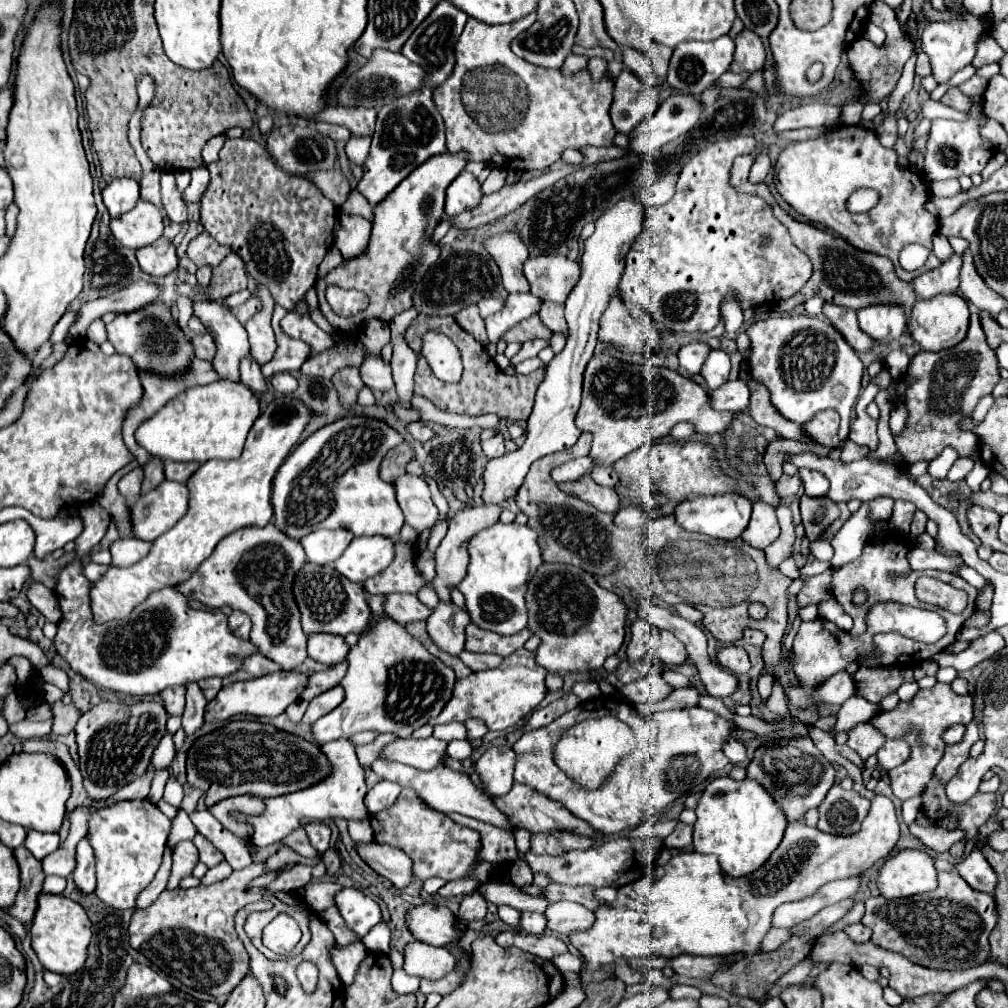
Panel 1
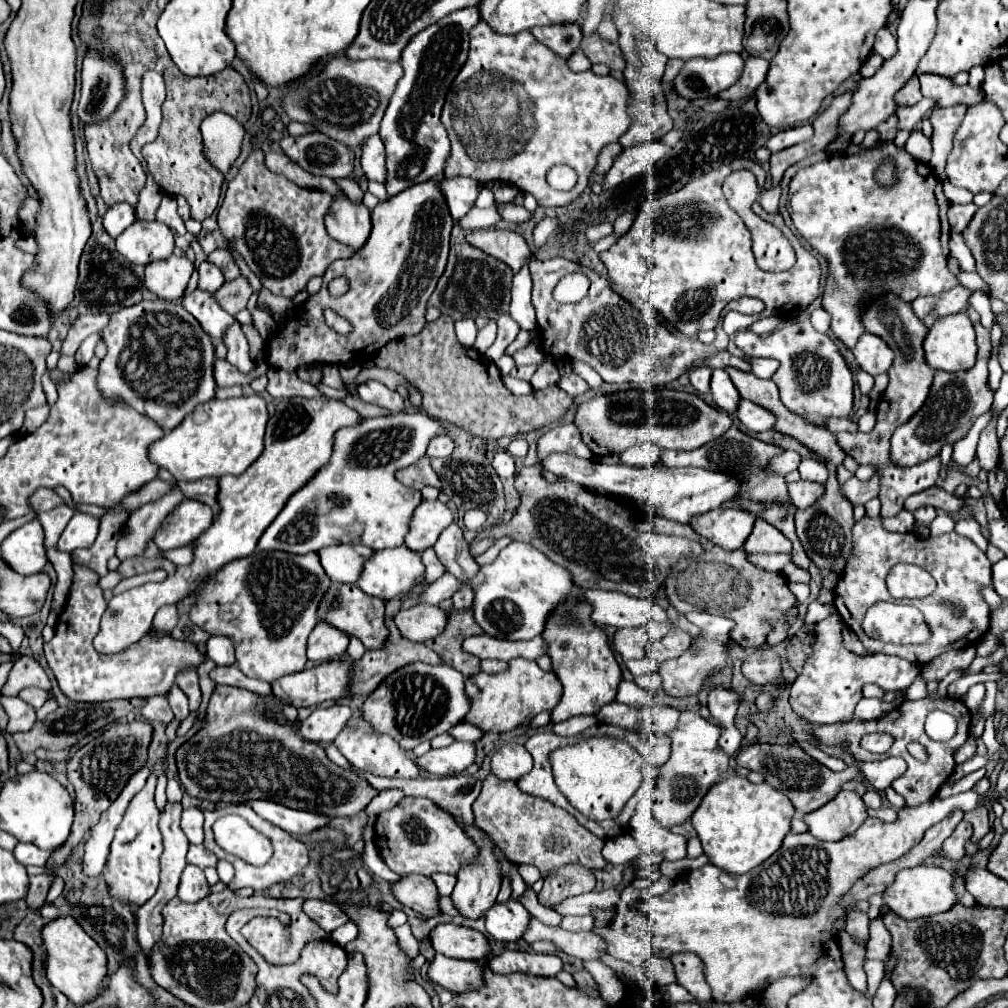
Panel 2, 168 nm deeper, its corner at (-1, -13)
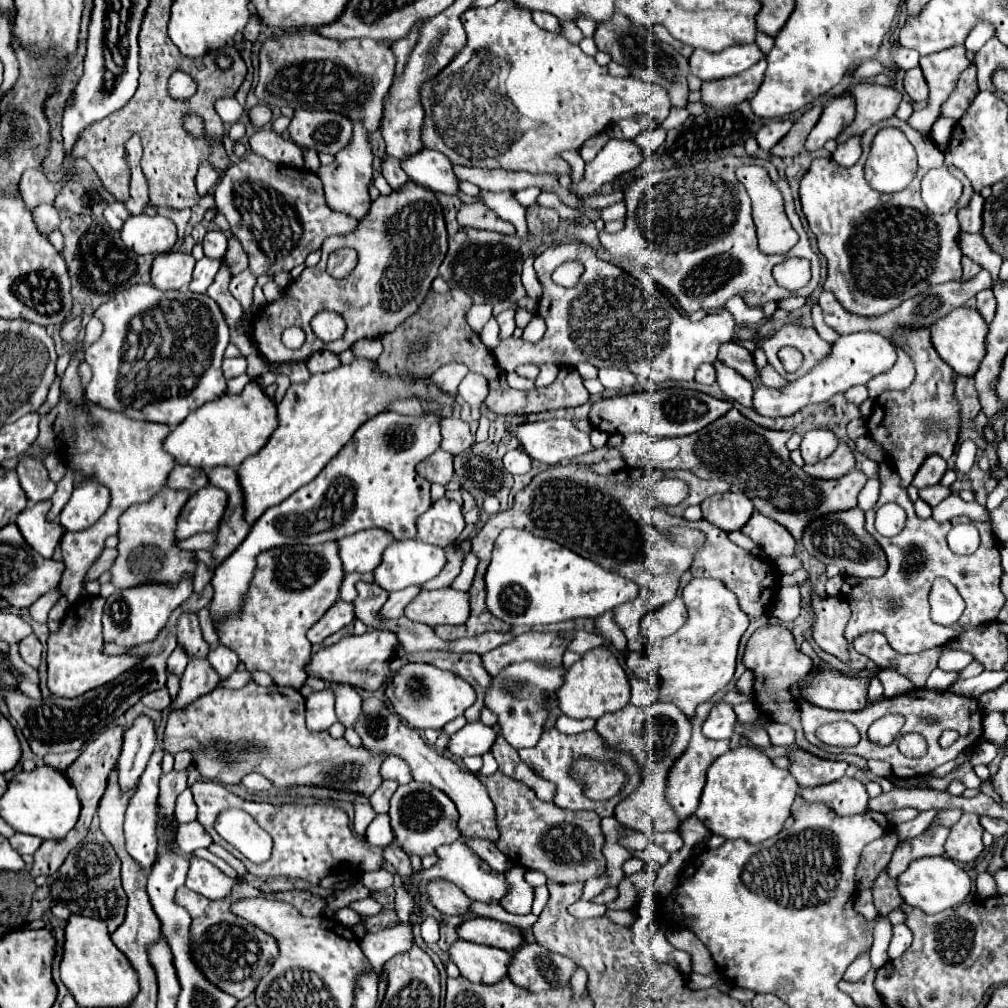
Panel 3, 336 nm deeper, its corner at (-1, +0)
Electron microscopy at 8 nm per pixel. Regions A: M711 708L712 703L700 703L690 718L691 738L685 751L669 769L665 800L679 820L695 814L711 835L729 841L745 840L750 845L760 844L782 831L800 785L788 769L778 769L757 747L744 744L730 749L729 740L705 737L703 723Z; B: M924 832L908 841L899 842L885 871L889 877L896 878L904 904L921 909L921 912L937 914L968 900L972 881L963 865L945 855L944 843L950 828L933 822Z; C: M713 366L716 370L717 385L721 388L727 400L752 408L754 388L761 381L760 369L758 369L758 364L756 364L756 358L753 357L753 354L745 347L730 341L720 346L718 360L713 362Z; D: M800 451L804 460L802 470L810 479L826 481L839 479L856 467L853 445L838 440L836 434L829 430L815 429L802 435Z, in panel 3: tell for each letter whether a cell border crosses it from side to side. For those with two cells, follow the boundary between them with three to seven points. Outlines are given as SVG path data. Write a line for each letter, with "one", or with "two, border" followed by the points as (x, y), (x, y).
A: two, border (730, 749), (727, 749), (708, 767), (694, 813)
B: two, border (944, 855), (927, 855), (915, 858), (896, 878)
C: two, border (718, 360), (739, 372), (754, 385)
D: two, border (840, 441), (834, 451), (824, 459), (804, 464)

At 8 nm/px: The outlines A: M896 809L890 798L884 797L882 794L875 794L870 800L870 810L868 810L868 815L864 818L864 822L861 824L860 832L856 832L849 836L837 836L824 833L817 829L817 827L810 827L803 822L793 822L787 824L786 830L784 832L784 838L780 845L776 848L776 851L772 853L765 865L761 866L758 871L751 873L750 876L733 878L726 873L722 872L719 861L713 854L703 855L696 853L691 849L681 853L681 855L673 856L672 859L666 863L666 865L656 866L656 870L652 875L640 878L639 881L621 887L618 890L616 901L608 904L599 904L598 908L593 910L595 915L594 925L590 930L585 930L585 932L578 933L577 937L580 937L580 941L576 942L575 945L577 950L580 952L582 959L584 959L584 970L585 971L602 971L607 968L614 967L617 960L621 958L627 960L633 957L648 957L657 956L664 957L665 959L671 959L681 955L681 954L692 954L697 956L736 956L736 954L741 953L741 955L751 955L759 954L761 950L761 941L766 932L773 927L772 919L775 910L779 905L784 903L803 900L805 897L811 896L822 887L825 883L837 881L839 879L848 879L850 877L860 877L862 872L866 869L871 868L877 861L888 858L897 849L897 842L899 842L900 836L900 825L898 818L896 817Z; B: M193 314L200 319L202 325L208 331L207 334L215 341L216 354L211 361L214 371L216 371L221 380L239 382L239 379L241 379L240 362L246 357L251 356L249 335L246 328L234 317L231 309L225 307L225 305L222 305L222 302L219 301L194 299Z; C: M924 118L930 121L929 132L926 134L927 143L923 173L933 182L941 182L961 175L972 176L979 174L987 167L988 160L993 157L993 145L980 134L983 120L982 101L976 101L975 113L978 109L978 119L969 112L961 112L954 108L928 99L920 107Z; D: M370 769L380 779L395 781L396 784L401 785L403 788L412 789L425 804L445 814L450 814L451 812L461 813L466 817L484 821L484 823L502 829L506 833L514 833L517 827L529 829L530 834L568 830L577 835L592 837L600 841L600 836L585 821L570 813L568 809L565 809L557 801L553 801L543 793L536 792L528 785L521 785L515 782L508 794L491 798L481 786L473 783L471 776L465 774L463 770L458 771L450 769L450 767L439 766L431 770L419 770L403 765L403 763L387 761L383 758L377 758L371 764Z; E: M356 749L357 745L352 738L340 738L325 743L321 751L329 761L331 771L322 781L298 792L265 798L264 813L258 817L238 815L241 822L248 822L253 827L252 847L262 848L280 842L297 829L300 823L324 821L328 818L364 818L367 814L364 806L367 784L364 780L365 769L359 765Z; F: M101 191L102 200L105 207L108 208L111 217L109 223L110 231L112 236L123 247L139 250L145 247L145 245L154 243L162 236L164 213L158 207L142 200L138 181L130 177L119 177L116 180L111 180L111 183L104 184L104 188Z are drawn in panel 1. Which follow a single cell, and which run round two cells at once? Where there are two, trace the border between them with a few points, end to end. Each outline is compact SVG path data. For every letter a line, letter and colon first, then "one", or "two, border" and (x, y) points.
A: one
B: one
C: two, border (971, 116), (964, 121), (942, 117), (929, 120)
D: two, border (493, 798), (493, 802), (508, 817), (509, 823), (514, 828)
E: one
F: two, border (141, 198), (131, 209), (111, 218)

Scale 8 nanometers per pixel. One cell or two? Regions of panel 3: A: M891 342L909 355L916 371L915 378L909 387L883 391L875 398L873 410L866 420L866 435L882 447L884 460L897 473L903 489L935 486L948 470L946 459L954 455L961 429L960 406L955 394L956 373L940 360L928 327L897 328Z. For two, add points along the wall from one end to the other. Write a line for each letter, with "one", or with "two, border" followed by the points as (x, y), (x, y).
A: two, border (945, 460), (936, 454), (931, 454), (916, 470), (911, 480), (911, 485)

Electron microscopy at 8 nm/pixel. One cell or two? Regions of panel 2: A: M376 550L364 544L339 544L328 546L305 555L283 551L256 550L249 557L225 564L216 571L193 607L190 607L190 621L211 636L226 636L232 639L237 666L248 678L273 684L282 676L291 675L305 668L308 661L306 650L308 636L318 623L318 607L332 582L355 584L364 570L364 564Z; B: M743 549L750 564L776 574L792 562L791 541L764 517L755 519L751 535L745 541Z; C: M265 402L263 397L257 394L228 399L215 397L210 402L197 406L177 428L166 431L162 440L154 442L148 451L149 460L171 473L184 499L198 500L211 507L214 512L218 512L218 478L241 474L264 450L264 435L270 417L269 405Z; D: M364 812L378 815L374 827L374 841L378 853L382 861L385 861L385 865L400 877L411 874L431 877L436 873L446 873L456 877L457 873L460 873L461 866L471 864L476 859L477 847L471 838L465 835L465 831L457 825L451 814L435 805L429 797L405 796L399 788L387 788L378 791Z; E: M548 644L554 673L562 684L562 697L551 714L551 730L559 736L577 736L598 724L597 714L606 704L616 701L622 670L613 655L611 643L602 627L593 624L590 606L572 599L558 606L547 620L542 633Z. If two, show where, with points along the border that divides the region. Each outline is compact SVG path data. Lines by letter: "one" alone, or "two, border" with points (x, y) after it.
A: two, border (318, 552), (320, 564), (332, 581)
B: two, border (746, 553), (768, 553), (789, 554)
C: two, border (217, 478), (207, 476), (193, 481), (181, 480), (177, 483)
D: two, border (405, 796), (393, 807), (378, 815)
E: two, border (596, 717), (594, 715), (578, 715), (553, 724)

